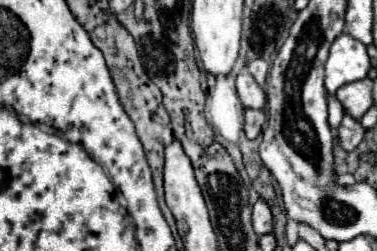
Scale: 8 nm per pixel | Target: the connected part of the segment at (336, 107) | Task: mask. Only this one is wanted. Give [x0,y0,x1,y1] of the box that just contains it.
[326,94,344,128]

